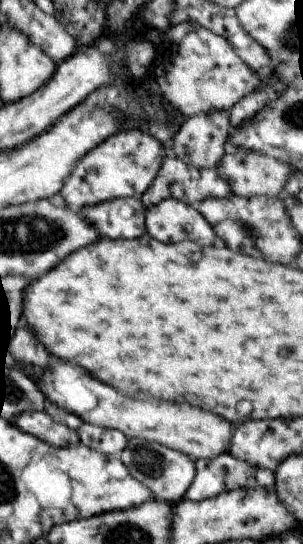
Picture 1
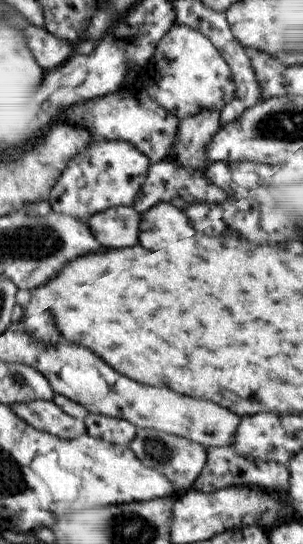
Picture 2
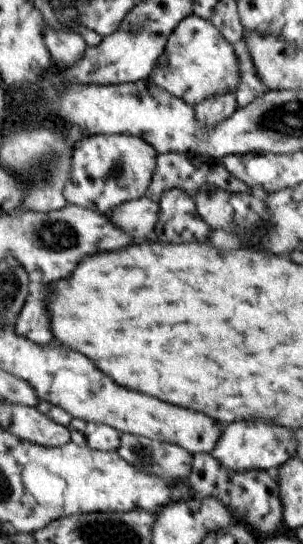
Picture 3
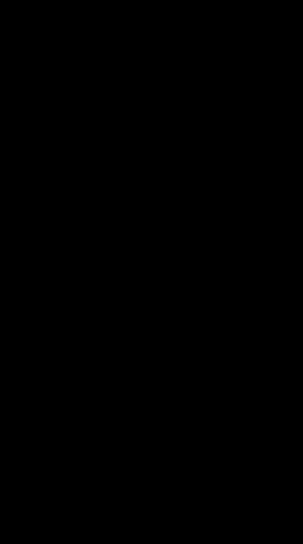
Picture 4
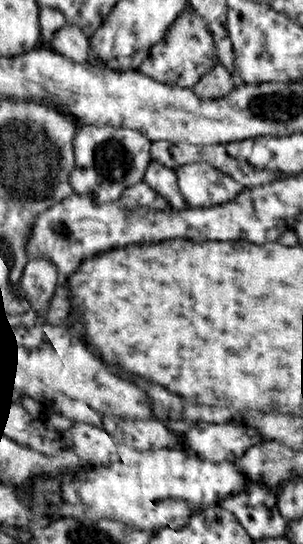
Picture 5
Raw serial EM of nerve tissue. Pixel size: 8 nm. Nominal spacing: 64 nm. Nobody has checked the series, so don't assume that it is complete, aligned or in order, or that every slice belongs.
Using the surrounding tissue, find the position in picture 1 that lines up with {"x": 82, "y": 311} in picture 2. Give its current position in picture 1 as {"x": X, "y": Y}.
{"x": 71, "y": 319}

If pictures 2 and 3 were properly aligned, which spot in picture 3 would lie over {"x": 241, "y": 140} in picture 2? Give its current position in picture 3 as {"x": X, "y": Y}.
{"x": 252, "y": 132}

